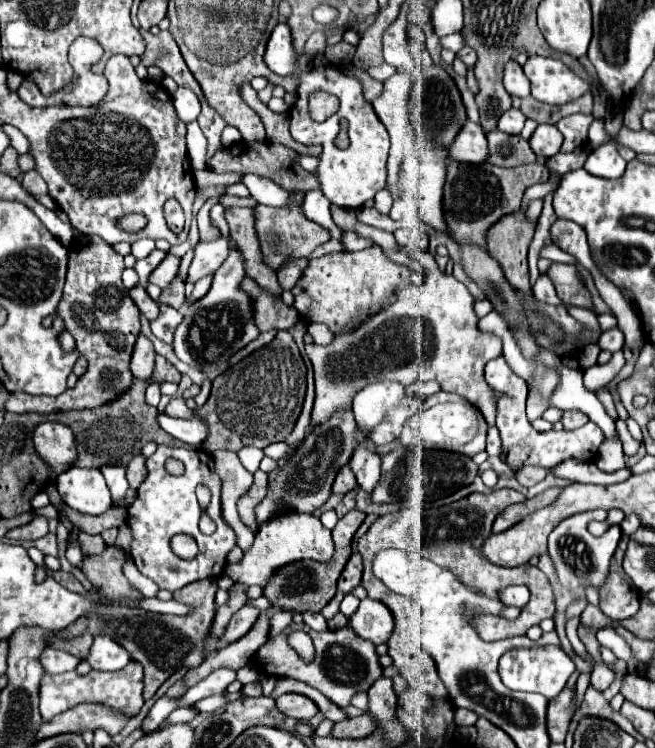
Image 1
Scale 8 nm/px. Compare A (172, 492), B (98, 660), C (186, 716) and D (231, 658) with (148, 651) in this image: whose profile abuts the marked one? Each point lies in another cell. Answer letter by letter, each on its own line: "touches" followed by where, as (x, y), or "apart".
A: touches (193, 581)
B: touches (116, 641)
C: apart
D: touches (199, 665)

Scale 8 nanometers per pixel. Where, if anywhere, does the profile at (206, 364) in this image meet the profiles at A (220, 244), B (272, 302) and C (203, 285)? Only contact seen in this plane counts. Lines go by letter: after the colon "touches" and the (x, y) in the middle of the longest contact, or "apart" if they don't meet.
A: touches (225, 259)
B: touches (254, 303)
C: touches (206, 292)

